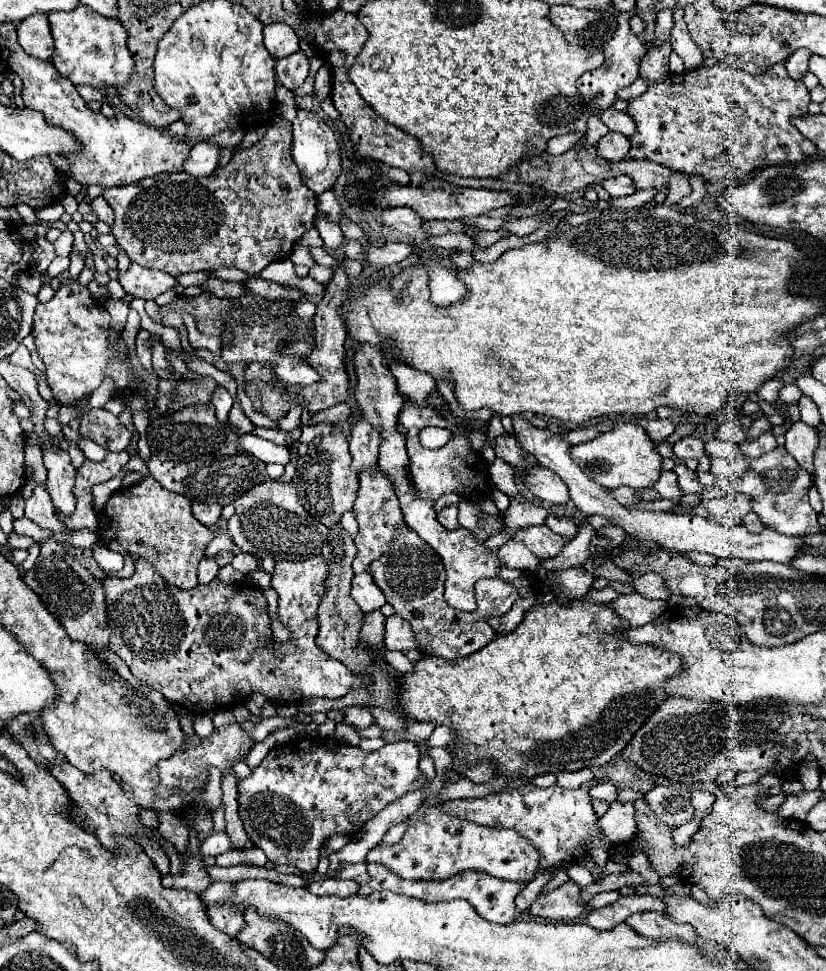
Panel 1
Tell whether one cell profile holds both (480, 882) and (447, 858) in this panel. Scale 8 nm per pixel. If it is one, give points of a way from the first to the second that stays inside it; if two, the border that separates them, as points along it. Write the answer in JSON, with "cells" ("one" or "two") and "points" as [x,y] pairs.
{"cells":"two","points":[[414,879],[448,879],[450,876],[457,875],[461,871],[475,870],[487,872],[489,875],[494,875],[501,879],[520,881]]}

